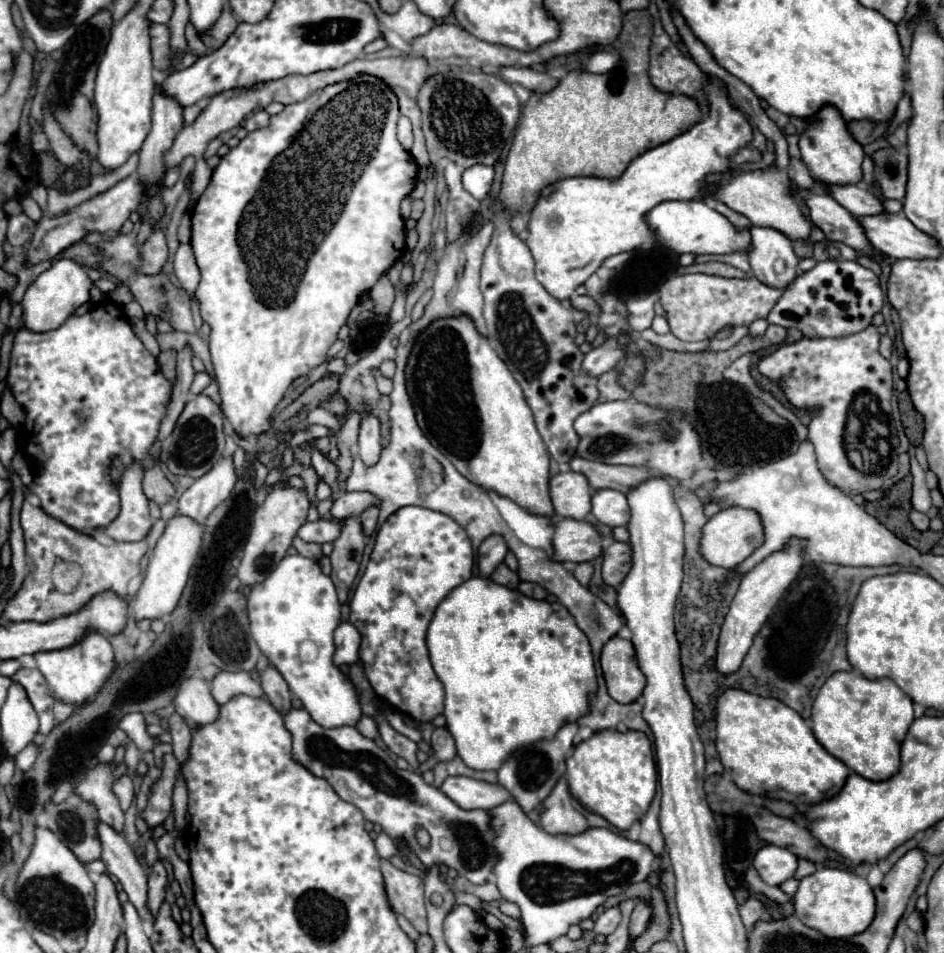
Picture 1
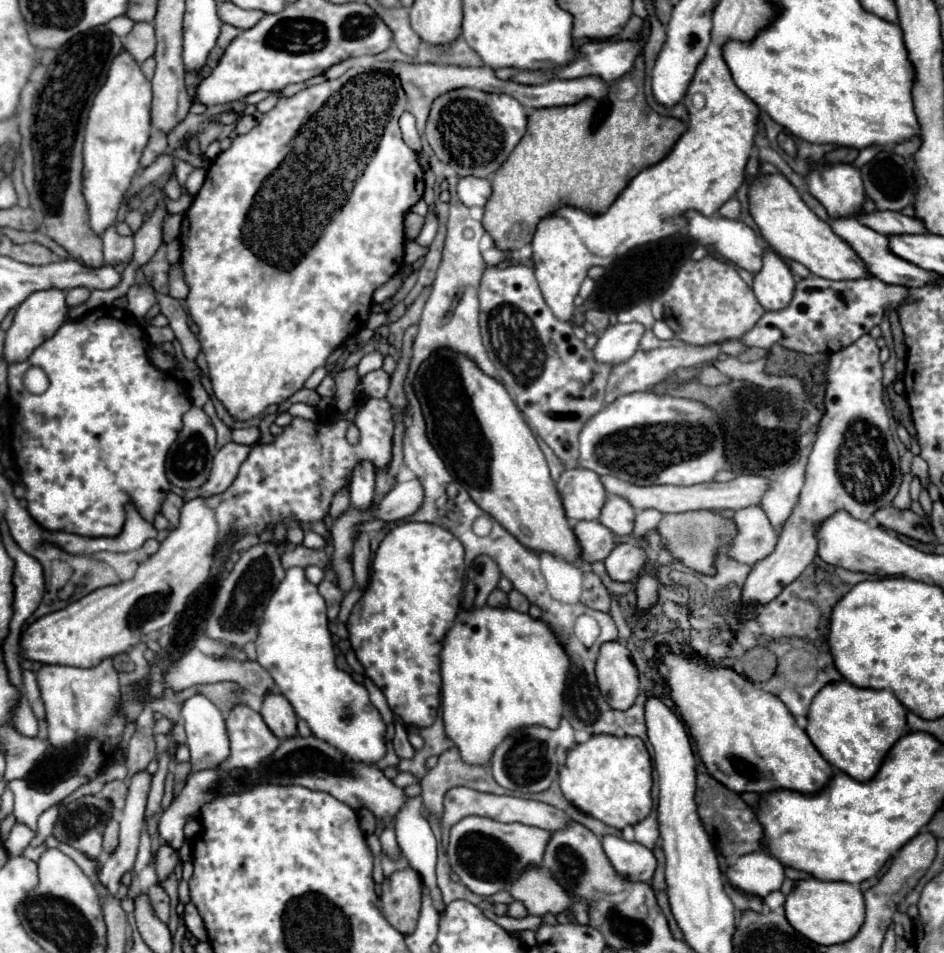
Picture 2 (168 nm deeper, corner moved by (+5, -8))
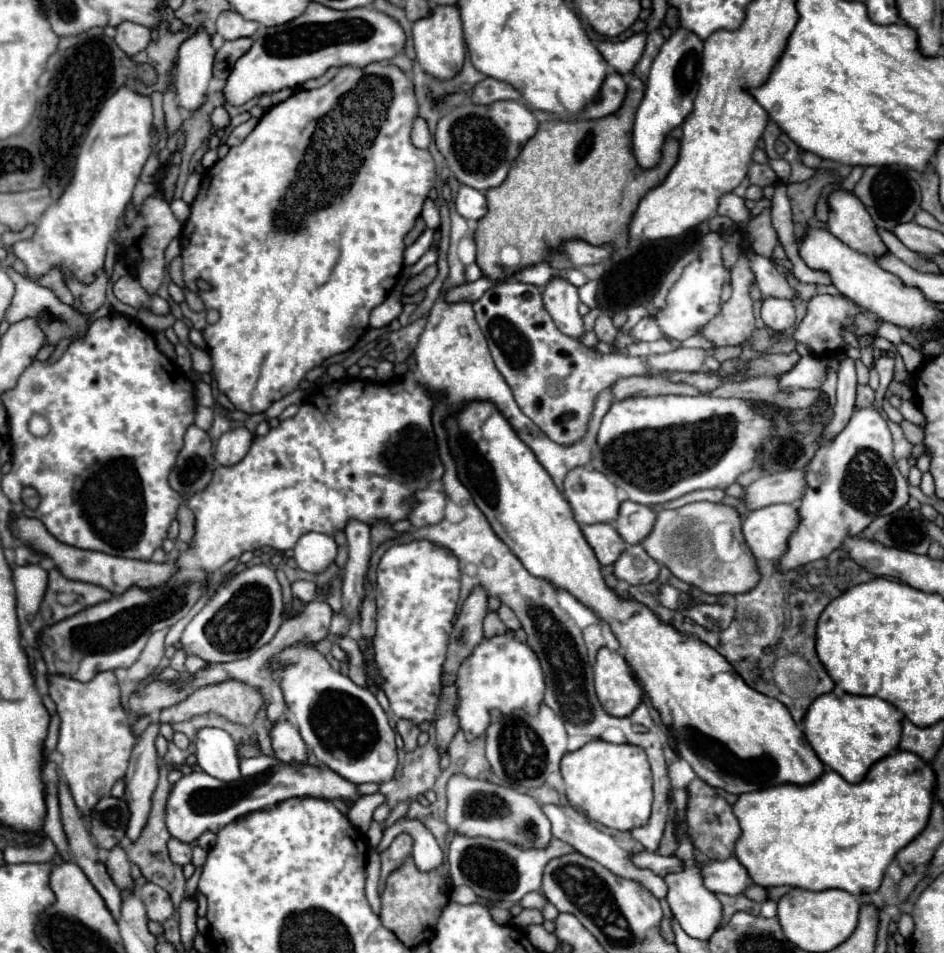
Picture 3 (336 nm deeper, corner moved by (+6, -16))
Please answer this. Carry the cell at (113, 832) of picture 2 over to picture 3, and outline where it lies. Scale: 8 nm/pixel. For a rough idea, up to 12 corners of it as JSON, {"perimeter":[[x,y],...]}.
{"perimeter":[[121,846],[109,850],[105,866],[121,892],[133,892],[131,862]]}

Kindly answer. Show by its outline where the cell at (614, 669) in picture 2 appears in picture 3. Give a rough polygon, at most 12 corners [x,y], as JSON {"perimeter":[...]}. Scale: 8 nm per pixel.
{"perimeter":[[601,648],[594,687],[603,710],[629,716],[641,686],[619,652]]}

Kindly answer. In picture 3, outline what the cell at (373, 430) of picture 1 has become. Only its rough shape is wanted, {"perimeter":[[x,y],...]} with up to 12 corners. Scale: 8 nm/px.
{"perimeter":[[369,526],[345,528],[349,562],[343,572],[343,614],[359,622],[359,604],[373,546]]}

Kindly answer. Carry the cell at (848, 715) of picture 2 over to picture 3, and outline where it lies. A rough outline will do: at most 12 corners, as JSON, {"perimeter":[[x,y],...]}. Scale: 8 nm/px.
{"perimeter":[[833,690],[803,732],[847,782],[901,740],[903,714],[877,696]]}

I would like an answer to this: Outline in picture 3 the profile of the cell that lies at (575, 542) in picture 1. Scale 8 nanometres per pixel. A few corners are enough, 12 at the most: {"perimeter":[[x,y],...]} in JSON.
{"perimeter":[[613,524],[581,526],[597,560],[613,564],[627,544]]}

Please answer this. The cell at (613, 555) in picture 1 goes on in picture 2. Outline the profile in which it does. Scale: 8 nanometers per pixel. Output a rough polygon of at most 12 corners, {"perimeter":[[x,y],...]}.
{"perimeter":[[618,544],[604,560],[614,582],[632,582],[646,562],[640,546]]}

